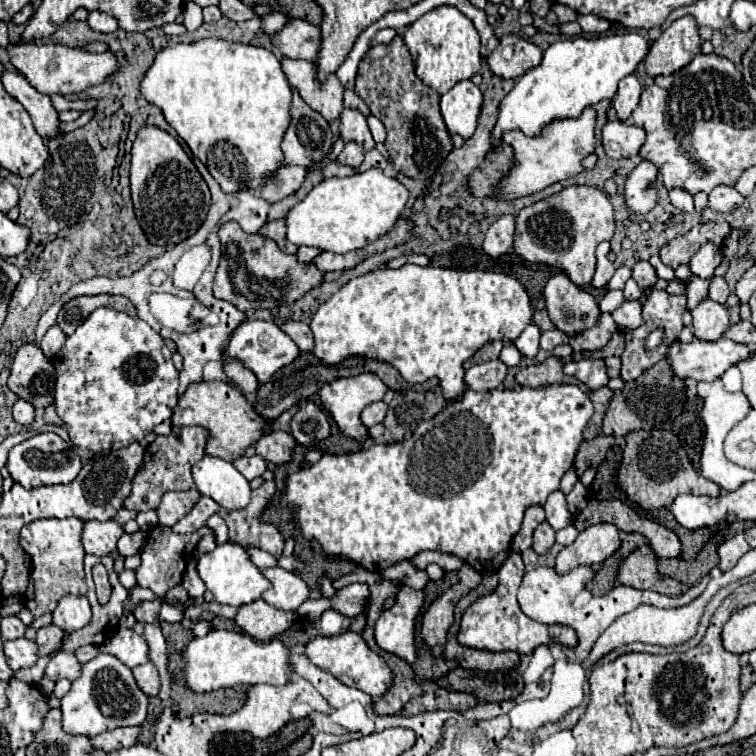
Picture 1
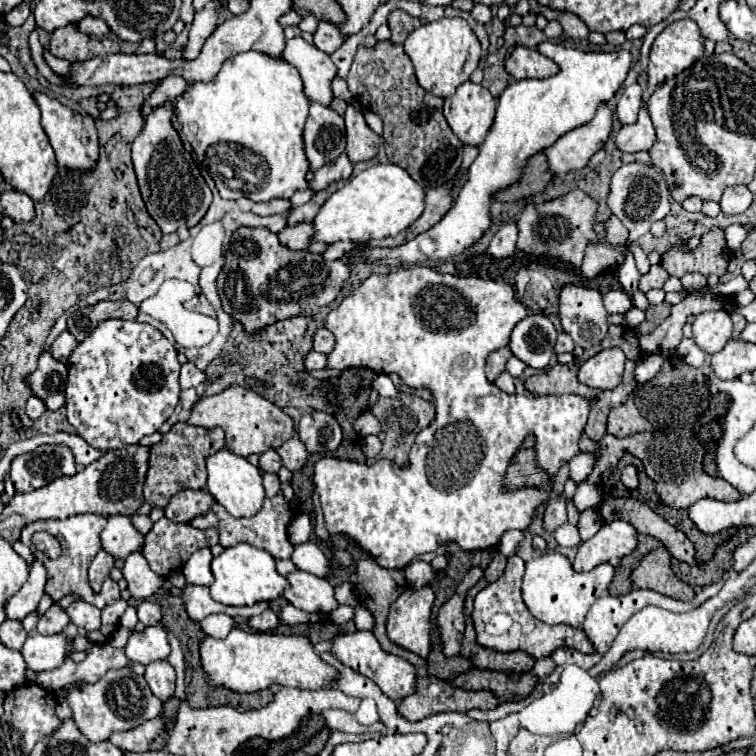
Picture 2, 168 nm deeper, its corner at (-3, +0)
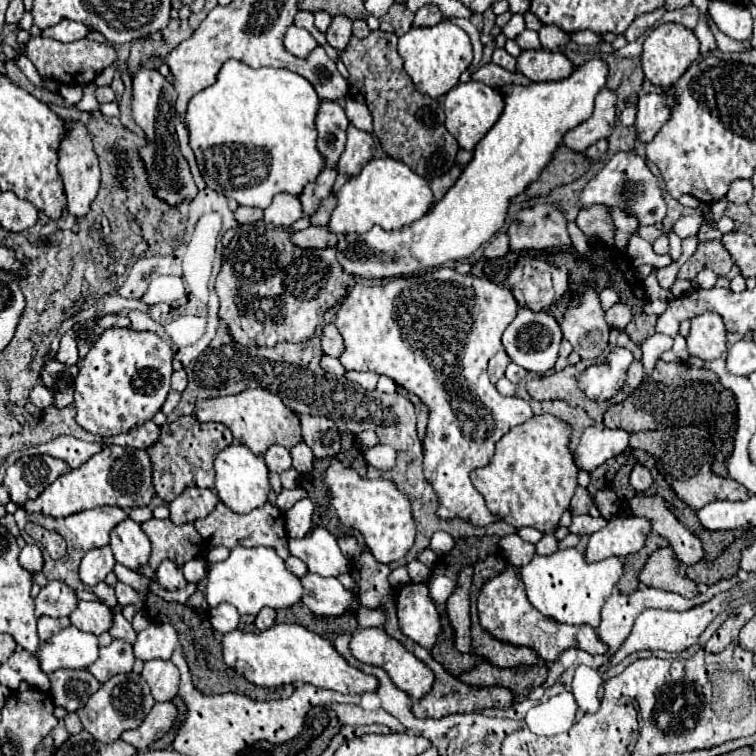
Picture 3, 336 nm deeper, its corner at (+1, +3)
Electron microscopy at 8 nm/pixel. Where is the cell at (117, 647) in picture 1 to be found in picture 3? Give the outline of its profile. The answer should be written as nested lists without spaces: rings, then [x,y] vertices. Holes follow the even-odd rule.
[[[152,623],[144,631],[138,633],[134,655],[142,661],[150,659],[170,659],[174,649],[178,647],[178,633],[170,623],[156,625]]]

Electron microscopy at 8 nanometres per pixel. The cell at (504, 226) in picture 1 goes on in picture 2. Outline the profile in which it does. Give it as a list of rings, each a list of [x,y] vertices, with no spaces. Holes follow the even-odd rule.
[[[514,222],[502,224],[500,230],[494,234],[494,238],[492,238],[490,246],[488,246],[488,252],[494,258],[508,258],[516,250],[516,240],[518,240],[518,228],[516,228],[516,224]]]

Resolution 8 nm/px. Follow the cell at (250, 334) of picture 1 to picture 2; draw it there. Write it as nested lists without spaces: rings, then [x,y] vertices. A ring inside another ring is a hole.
[[[308,352],[304,356],[304,366],[308,370],[322,370],[326,366],[326,354],[320,354],[320,352]]]

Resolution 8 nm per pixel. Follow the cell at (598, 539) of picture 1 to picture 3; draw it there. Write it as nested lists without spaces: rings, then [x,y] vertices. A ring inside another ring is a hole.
[[[614,517],[604,529],[594,533],[588,541],[586,561],[602,561],[612,555],[626,557],[638,553],[652,531],[652,521],[644,517]]]

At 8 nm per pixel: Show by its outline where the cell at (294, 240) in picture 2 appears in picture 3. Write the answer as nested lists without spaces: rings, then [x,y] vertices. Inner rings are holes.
[[[308,227],[304,231],[296,231],[292,233],[292,241],[294,245],[298,247],[304,247],[304,249],[324,249],[324,247],[330,247],[332,245],[332,235],[328,229],[322,229],[322,227]]]

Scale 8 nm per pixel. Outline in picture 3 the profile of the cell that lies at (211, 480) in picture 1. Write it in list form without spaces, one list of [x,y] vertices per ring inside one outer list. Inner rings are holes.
[[[232,443],[222,453],[218,453],[214,461],[216,469],[216,491],[220,495],[220,501],[228,505],[234,513],[250,513],[256,507],[262,507],[268,501],[270,479],[268,479],[268,467],[260,455],[254,455],[246,445]]]

